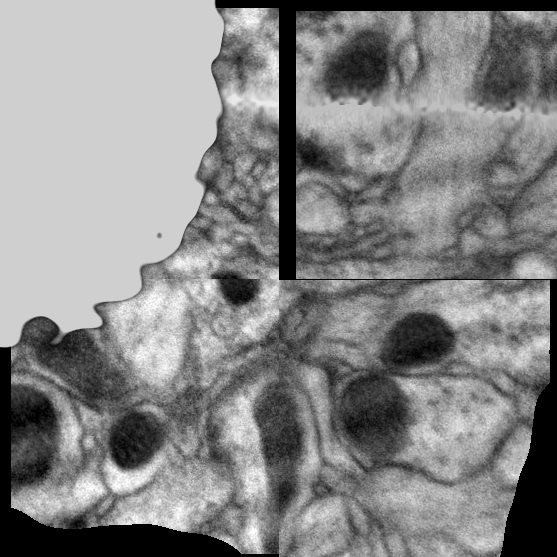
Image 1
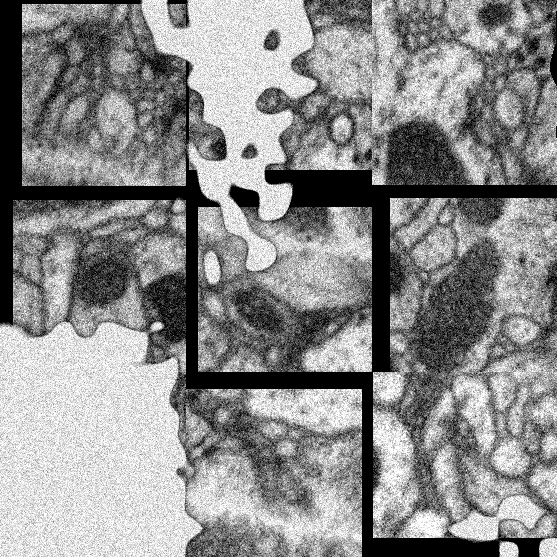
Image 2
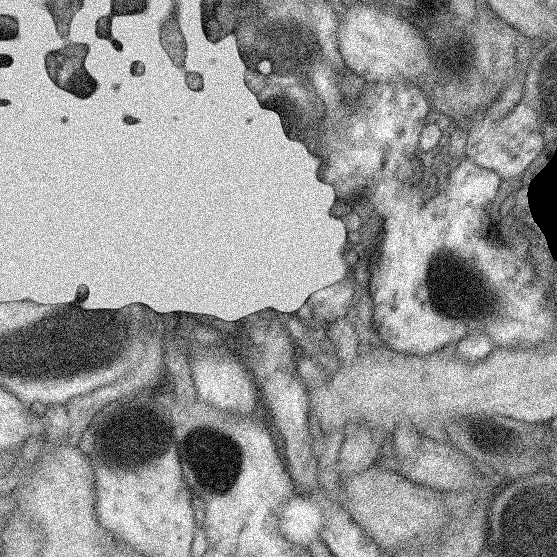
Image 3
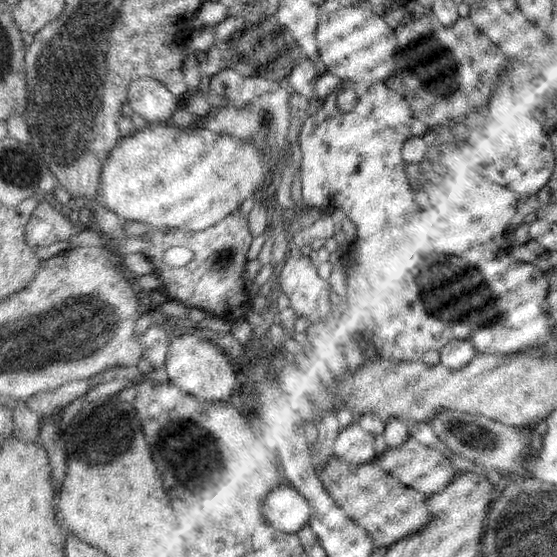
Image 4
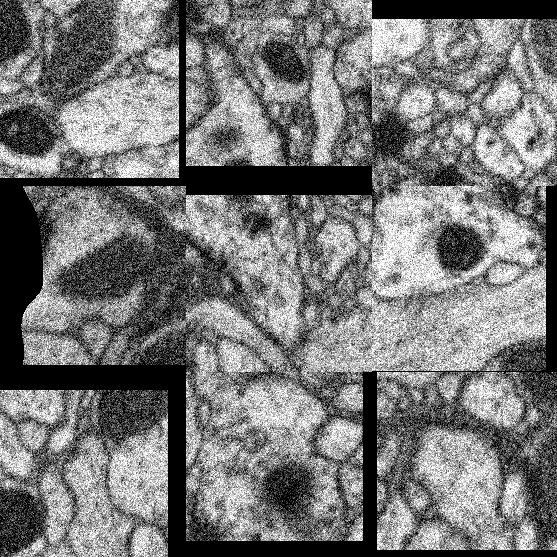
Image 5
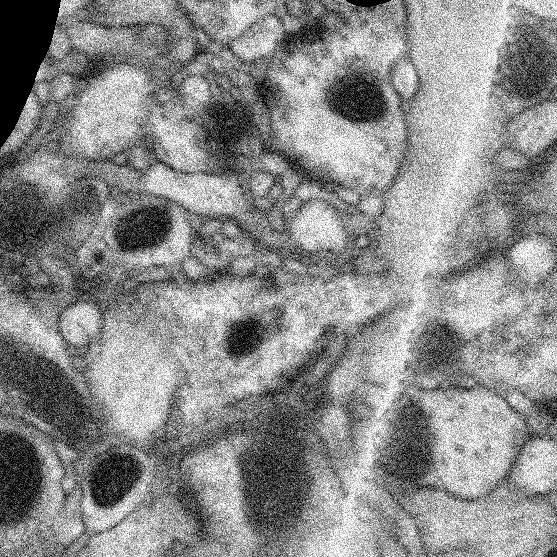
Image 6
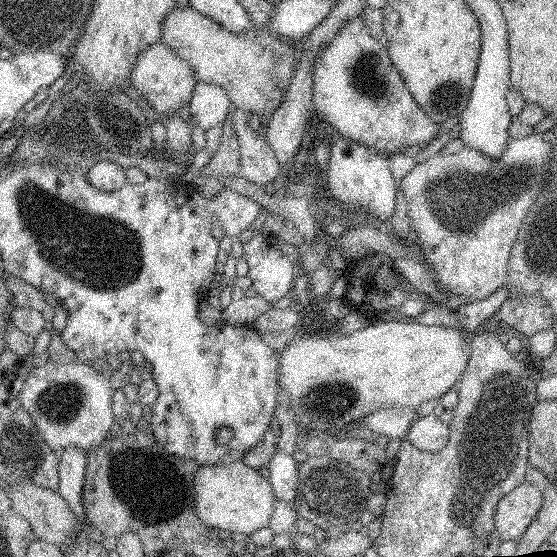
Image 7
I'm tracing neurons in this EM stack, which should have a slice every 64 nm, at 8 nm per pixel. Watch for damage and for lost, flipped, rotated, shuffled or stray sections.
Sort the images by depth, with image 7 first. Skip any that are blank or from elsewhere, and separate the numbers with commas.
7, 2, 4, 3, 1, 6, 5

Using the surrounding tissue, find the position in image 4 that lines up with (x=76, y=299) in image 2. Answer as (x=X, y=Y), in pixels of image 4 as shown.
(x=76, y=456)

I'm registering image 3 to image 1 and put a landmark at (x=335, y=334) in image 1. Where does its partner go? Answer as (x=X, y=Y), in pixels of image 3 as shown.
(x=201, y=381)

